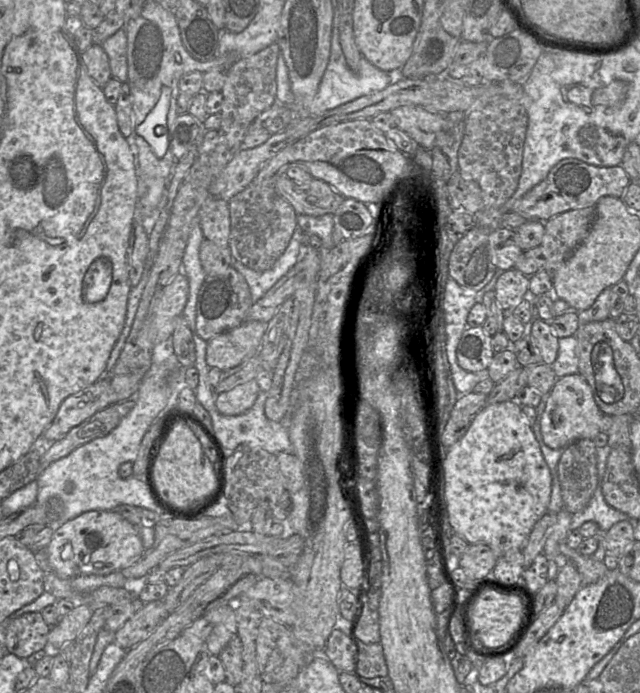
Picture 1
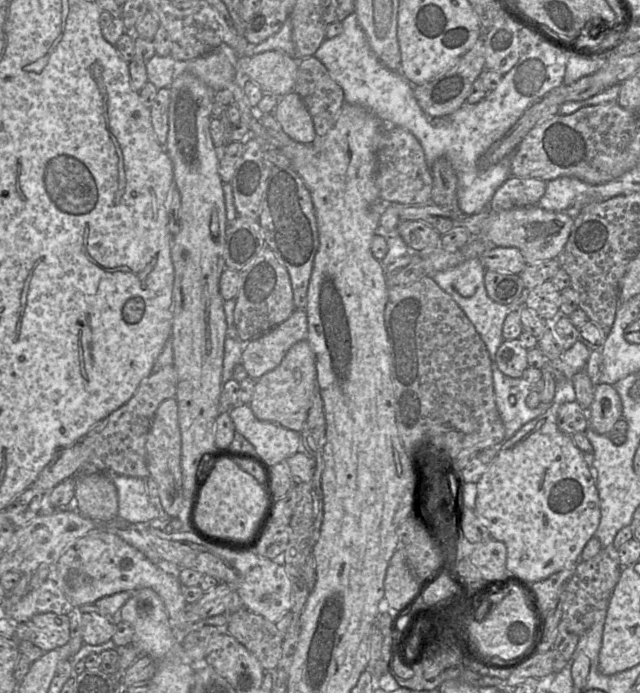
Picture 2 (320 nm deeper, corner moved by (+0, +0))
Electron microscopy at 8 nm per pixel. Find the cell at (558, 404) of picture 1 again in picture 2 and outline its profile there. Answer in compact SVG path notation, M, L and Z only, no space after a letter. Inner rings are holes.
M595 385L594 400L587 411L589 429L607 435L622 418L622 401L613 385Z

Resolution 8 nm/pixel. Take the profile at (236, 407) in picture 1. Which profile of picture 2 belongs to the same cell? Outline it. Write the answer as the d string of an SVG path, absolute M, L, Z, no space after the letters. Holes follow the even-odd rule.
M304 339L288 350L276 368L256 380L249 407L259 420L273 422L300 432L307 419L315 389L317 389L315 355L309 342Z

